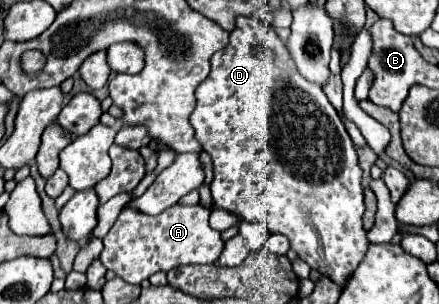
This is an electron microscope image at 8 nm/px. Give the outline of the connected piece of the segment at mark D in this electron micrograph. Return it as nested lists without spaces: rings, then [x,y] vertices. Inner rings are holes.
[[[238,16],[236,18],[236,26],[230,32],[230,42],[228,46],[212,56],[212,70],[208,74],[208,78],[198,86],[196,90],[196,108],[190,116],[190,124],[196,130],[196,138],[202,144],[202,150],[210,154],[212,164],[214,164],[214,180],[210,184],[212,190],[212,198],[216,208],[224,208],[234,212],[236,216],[244,218],[246,222],[260,222],[268,228],[270,234],[284,234],[290,240],[290,248],[298,254],[300,260],[304,260],[312,270],[318,270],[320,274],[332,278],[336,284],[346,286],[346,280],[350,278],[350,272],[354,272],[354,268],[358,268],[358,264],[362,262],[362,256],[366,254],[370,240],[368,240],[368,232],[362,228],[362,214],[364,214],[364,196],[362,196],[362,168],[358,164],[358,154],[356,148],[342,124],[340,114],[336,112],[336,108],[330,104],[330,100],[326,98],[326,94],[322,92],[322,88],[310,80],[306,80],[296,68],[294,68],[294,60],[286,48],[286,44],[276,36],[276,32],[266,26],[258,16]]]

